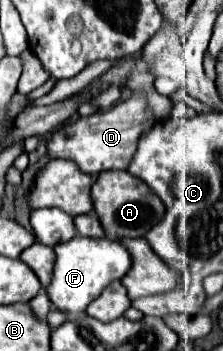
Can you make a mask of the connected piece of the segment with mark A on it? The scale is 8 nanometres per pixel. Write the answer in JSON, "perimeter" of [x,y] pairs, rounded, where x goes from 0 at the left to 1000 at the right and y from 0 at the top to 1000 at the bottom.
{"perimeter":[[[556,484],[448,490],[430,524],[413,530],[413,575],[422,575],[422,604],[448,615],[448,632],[466,638],[475,672],[502,684],[655,672],[655,661],[735,621],[744,598],[726,570],[673,541],[673,530],[646,513]]]}

